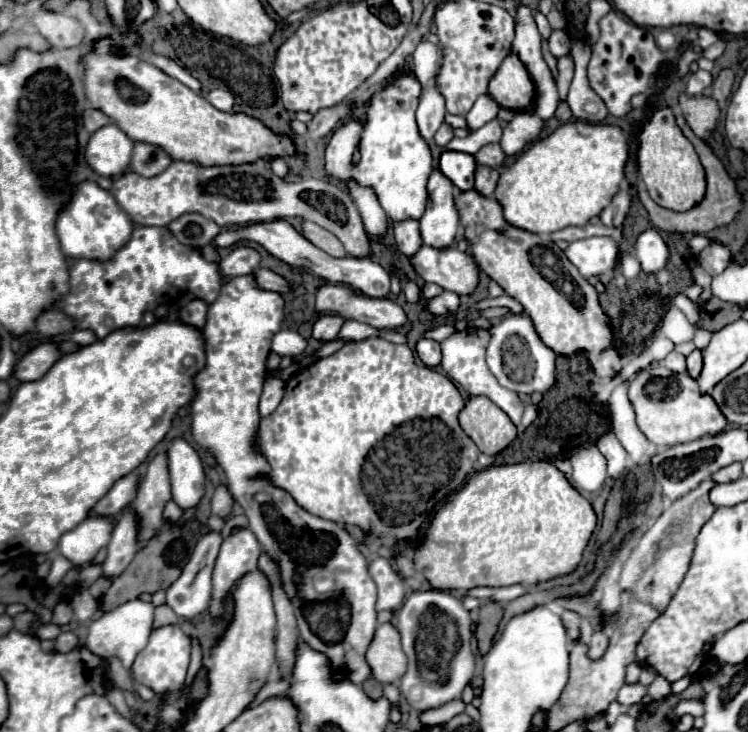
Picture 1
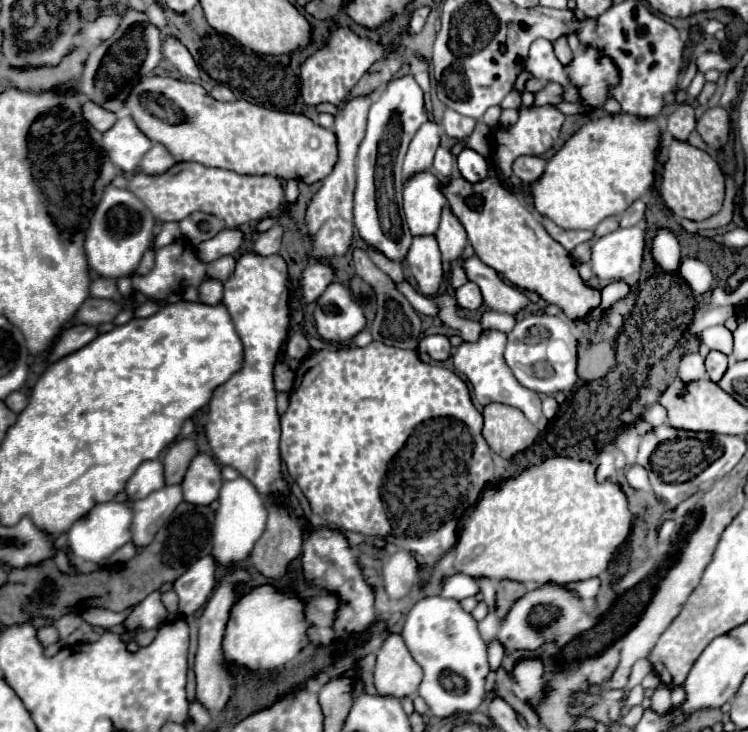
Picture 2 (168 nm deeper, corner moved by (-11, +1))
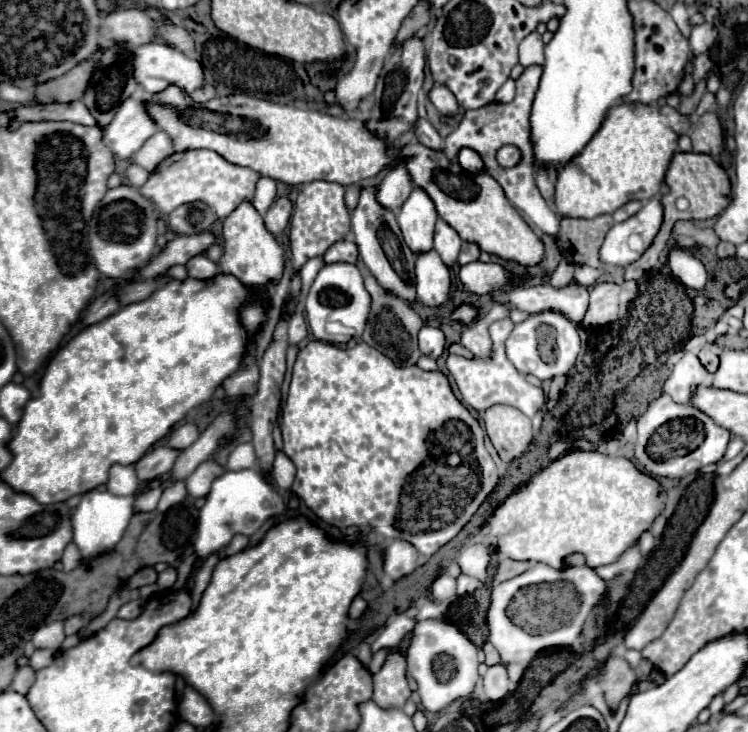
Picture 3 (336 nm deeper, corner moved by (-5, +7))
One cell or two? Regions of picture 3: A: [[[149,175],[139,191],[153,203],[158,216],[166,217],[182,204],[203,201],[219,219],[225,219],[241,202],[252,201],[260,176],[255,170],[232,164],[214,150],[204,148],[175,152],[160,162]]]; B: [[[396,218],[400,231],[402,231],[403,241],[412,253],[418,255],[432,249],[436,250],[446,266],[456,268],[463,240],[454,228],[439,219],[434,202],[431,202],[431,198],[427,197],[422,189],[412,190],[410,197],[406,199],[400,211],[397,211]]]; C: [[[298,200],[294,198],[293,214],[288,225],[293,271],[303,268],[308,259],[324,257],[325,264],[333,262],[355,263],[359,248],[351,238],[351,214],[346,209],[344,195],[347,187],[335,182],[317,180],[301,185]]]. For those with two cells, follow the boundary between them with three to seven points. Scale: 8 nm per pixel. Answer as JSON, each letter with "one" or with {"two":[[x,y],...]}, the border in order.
{"A":"one","B":{"two":[[438,218],[435,221],[432,236],[433,248]]},"C":{"two":[[350,238],[338,239],[323,255]]}}

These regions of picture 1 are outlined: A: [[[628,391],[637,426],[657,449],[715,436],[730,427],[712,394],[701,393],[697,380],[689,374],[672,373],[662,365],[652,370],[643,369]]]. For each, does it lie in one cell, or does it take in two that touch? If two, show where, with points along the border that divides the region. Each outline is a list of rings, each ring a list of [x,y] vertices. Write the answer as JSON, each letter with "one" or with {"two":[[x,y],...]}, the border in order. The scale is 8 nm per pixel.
{"A":"one"}

